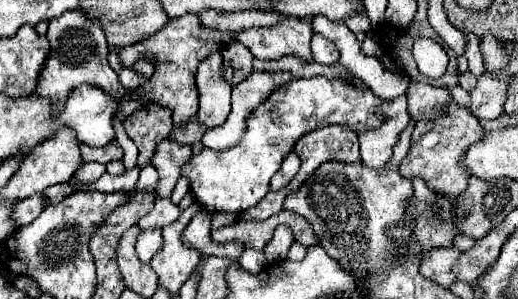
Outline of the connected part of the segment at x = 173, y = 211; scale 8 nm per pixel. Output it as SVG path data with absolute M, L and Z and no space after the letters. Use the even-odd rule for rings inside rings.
M157 198L155 208L151 210L151 214L141 218L141 228L163 228L171 222L175 222L179 218L181 210L167 198Z

